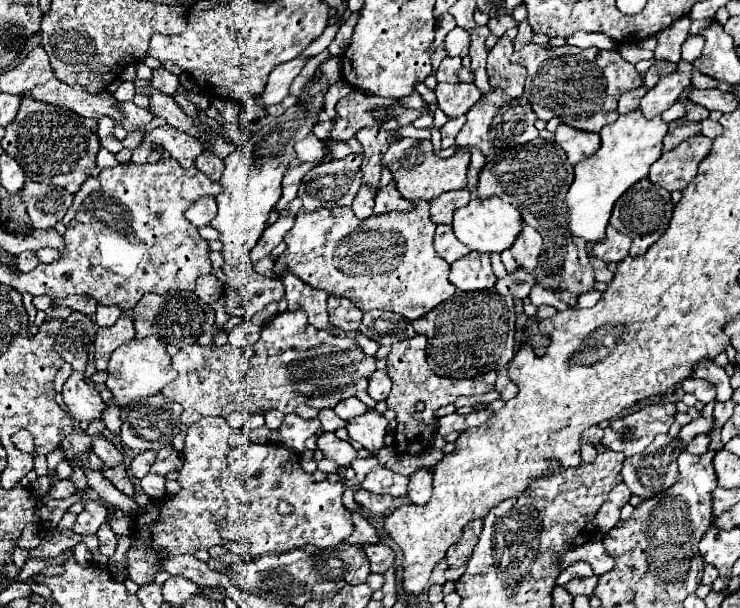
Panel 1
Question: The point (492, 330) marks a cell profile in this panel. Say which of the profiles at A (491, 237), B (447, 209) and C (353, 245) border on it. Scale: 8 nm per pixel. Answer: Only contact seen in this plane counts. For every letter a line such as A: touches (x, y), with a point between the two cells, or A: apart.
A: apart
B: apart
C: touches (435, 307)

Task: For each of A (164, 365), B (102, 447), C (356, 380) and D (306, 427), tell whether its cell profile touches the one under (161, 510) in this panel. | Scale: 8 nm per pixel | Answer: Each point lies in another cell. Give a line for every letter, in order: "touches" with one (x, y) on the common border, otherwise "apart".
A: apart
B: apart
C: touches (207, 416)
D: touches (288, 448)

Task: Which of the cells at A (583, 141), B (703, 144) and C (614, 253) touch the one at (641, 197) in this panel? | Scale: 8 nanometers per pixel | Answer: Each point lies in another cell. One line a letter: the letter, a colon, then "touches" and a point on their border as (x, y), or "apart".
A: apart
B: touches (657, 185)
C: touches (623, 234)

